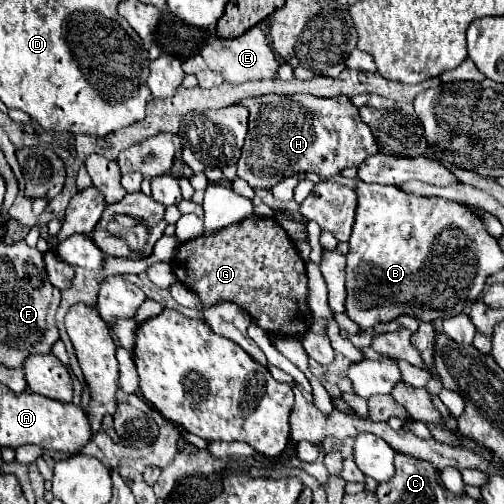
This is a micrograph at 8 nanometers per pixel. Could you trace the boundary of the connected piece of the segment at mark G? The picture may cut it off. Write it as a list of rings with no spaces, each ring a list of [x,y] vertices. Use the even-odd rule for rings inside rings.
[[[253,216],[221,232],[181,244],[173,260],[173,272],[201,298],[203,306],[219,300],[235,302],[267,332],[293,338],[303,336],[311,326],[305,262],[275,218]]]

